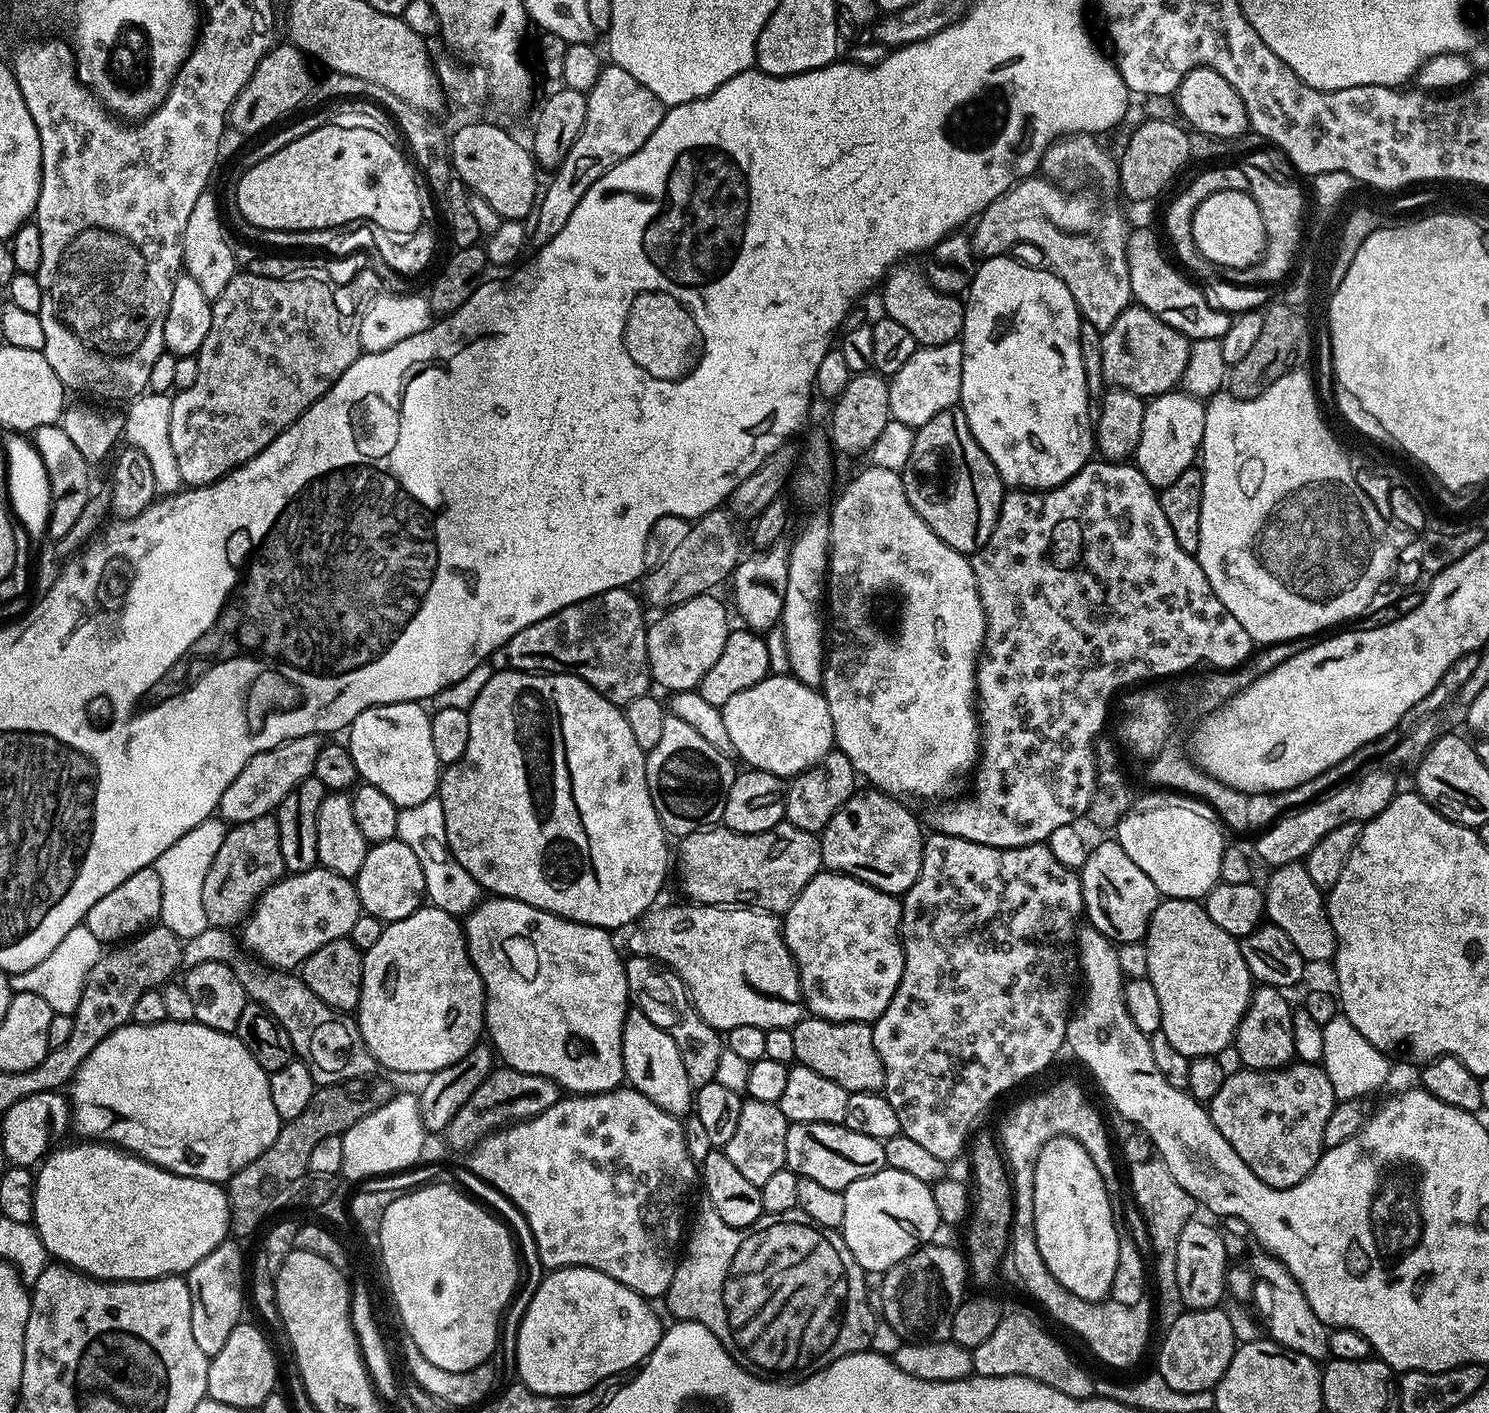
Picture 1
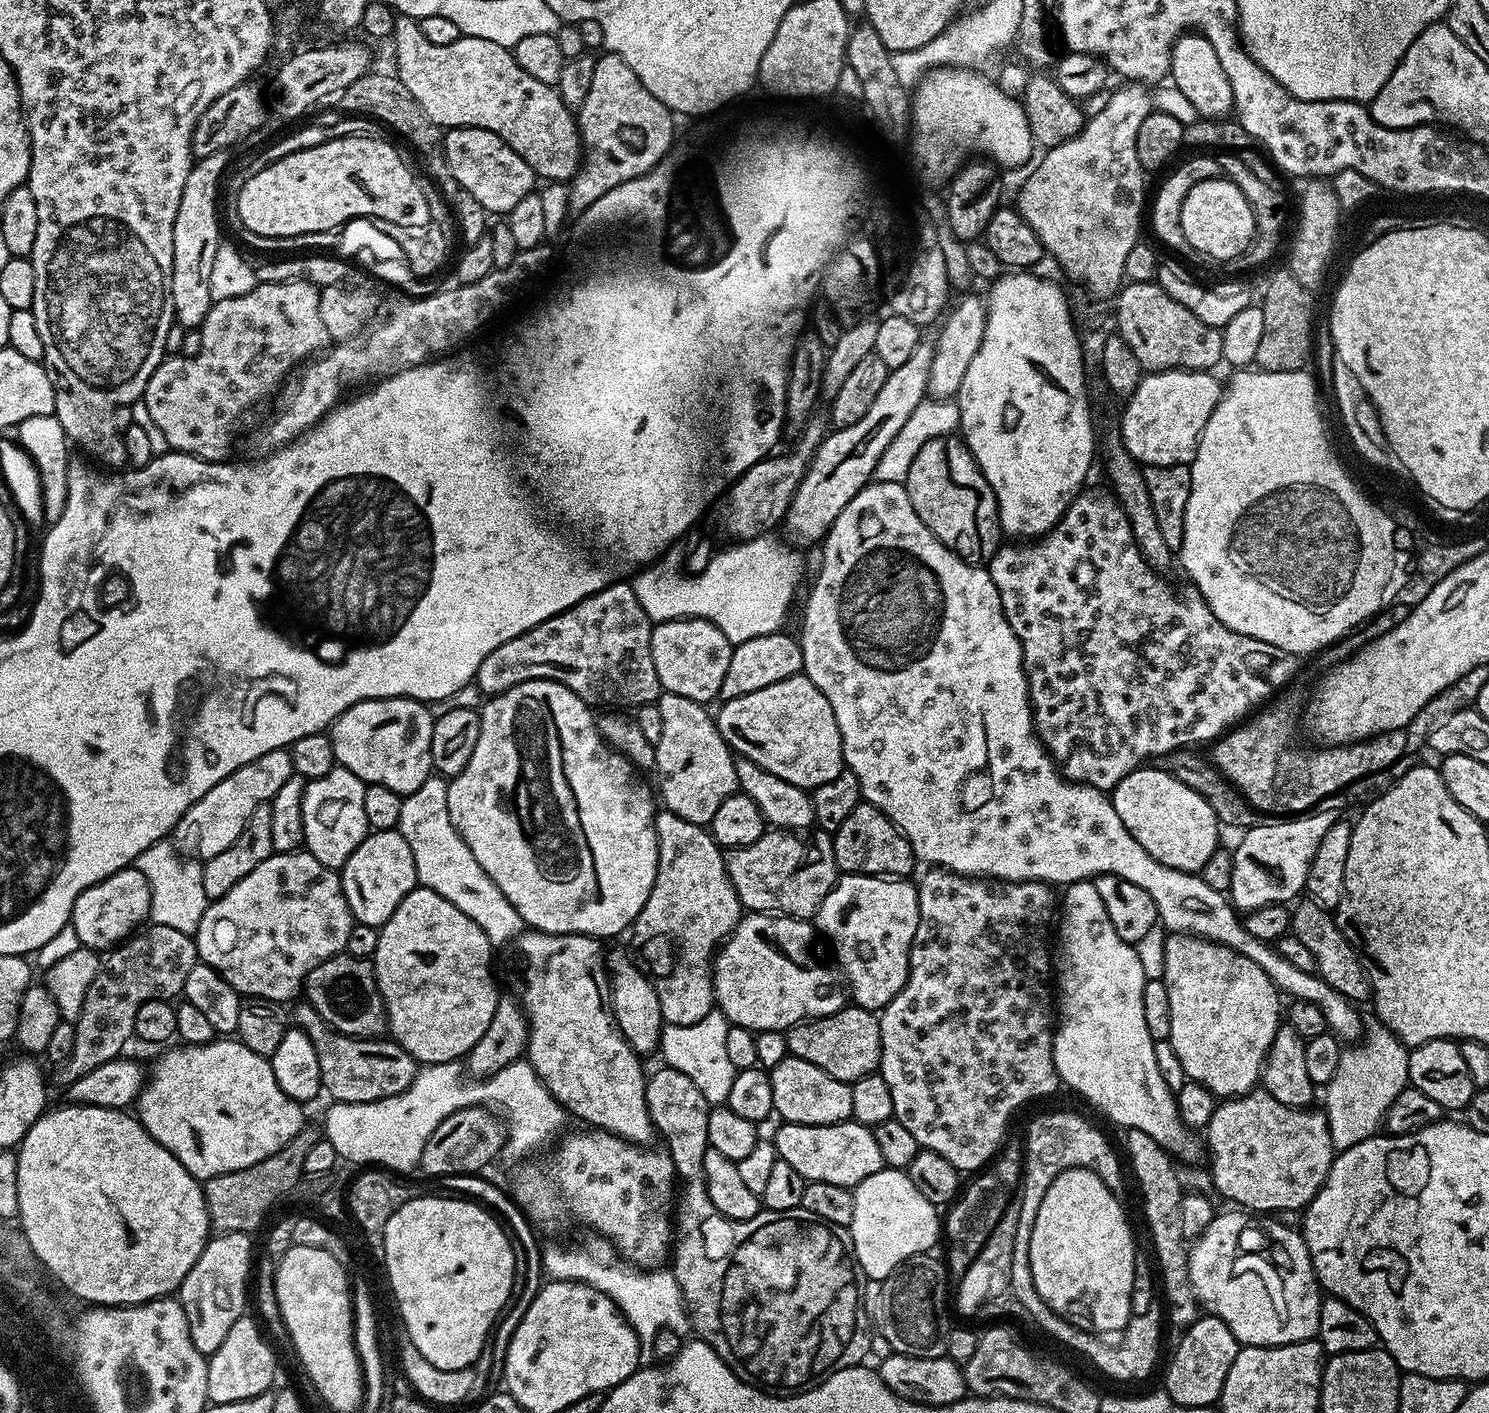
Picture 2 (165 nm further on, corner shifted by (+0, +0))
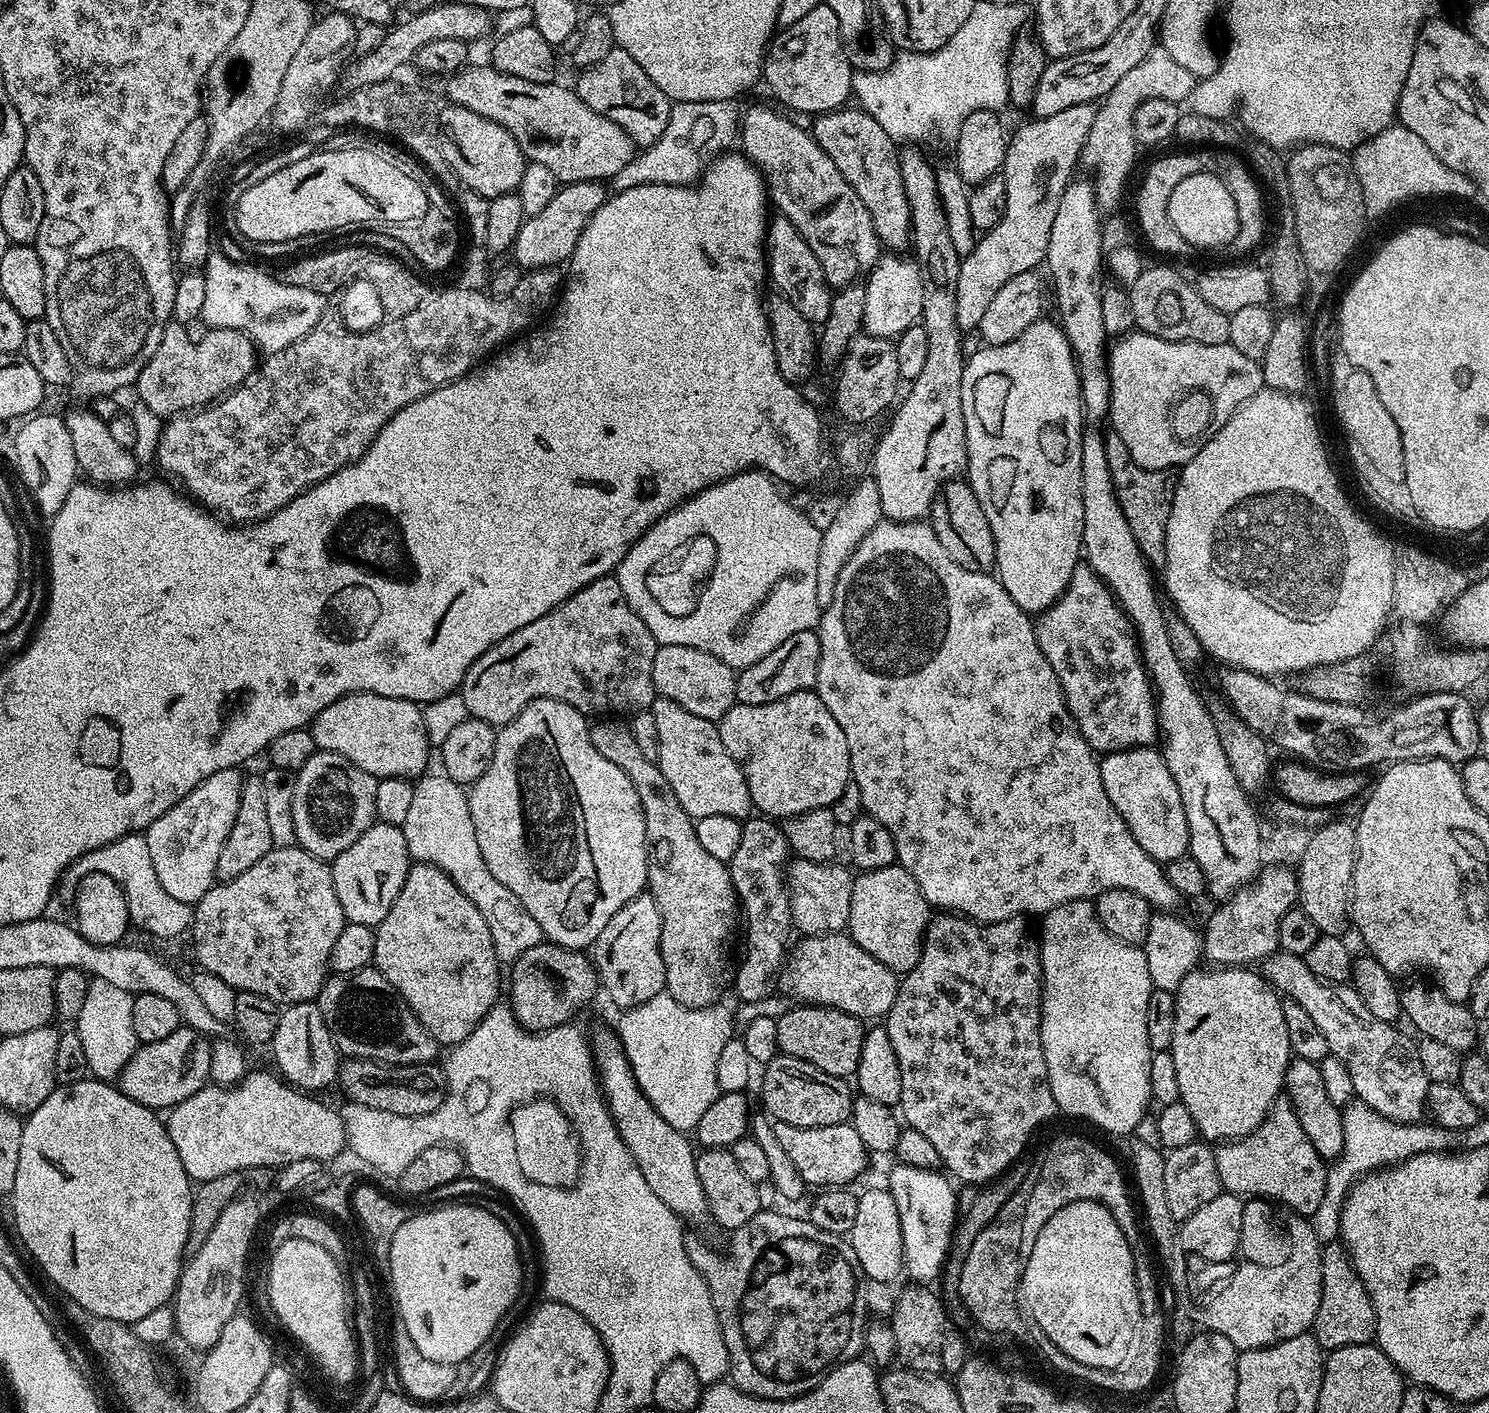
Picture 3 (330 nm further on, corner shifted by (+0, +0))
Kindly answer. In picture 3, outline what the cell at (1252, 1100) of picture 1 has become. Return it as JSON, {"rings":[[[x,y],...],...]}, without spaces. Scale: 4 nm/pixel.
{"rings":[[[1287,1095],[1276,1097],[1266,1118],[1252,1133],[1241,1140],[1221,1143],[1215,1154],[1220,1187],[1235,1196],[1263,1198],[1310,1218],[1326,1194],[1326,1162],[1314,1150],[1306,1130],[1302,1130],[1302,1122],[1298,1122],[1298,1114]]]}

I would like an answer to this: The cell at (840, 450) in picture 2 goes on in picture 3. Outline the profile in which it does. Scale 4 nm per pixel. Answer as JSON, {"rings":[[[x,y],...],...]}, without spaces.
{"rings":[[[1096,104],[1069,106],[1059,114],[1029,119],[1029,124],[1011,133],[1002,169],[1006,210],[998,226],[983,233],[973,252],[960,262],[956,327],[961,333],[968,334],[971,328],[973,331],[979,326],[982,314],[990,310],[994,294],[998,294],[1010,278],[1039,269],[1047,261],[1058,202],[1062,202],[1062,194],[1074,176],[1072,171],[1080,164],[1080,151],[1084,149],[1090,126],[1094,126],[1097,109]]]}

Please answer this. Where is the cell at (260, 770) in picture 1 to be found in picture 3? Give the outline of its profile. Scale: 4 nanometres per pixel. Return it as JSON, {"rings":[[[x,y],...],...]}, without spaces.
{"rings":[[[234,767],[210,774],[210,778],[194,786],[182,802],[170,806],[162,818],[147,828],[148,853],[154,862],[158,882],[162,882],[162,890],[166,890],[170,898],[178,898],[178,902],[194,906],[212,889],[218,854],[222,854],[222,846],[234,826],[234,818],[238,818],[240,794],[245,782],[240,772],[239,767]]]}

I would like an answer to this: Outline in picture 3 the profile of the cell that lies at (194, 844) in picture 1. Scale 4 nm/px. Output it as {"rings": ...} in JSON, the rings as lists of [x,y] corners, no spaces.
{"rings":[[[140,834],[123,836],[98,850],[90,850],[82,854],[60,876],[58,885],[59,895],[71,897],[75,893],[78,882],[86,874],[106,874],[106,878],[114,878],[118,886],[126,894],[128,918],[133,925],[136,924],[152,936],[160,940],[168,940],[171,936],[180,936],[192,927],[193,909],[189,905],[178,902],[178,898],[170,898],[166,890],[162,890],[162,882],[158,882],[158,874],[154,870],[154,862],[148,853],[145,837]]]}

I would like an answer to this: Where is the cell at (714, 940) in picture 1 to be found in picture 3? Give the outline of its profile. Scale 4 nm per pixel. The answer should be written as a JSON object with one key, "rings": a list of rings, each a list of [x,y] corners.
{"rings":[[[847,934],[804,936],[798,940],[778,976],[779,987],[784,987],[786,995],[793,996],[793,1001],[801,1005],[837,1008],[865,1022],[887,1017],[900,990],[897,973],[882,966],[874,954],[866,954]]]}

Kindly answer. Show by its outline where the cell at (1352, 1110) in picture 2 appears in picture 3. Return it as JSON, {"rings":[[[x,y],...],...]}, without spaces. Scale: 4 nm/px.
{"rings":[[[1359,1102],[1347,1105],[1343,1109],[1343,1114],[1342,1130],[1346,1134],[1344,1153],[1328,1168],[1326,1194],[1318,1205],[1318,1210],[1314,1210],[1314,1214],[1310,1217],[1314,1238],[1318,1238],[1321,1245],[1331,1244],[1339,1237],[1340,1215],[1348,1191],[1369,1172],[1401,1164],[1406,1158],[1414,1158],[1423,1152],[1443,1152],[1461,1147],[1461,1133],[1450,1132],[1432,1122],[1399,1124],[1390,1118],[1382,1118],[1382,1114]]]}

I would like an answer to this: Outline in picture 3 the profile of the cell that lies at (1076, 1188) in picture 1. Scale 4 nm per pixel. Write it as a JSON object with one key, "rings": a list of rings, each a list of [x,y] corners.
{"rings":[[[1079,1200],[1070,1202],[1042,1226],[1038,1234],[1040,1244],[1034,1245],[1034,1250],[1030,1253],[1030,1258],[1024,1267],[1024,1273],[1020,1279],[1020,1295],[1023,1307],[1030,1317],[1031,1323],[1042,1333],[1042,1336],[1058,1346],[1062,1354],[1069,1355],[1074,1362],[1080,1362],[1083,1366],[1090,1368],[1114,1369],[1121,1367],[1126,1356],[1132,1351],[1134,1341],[1138,1336],[1138,1329],[1141,1324],[1142,1313],[1140,1311],[1140,1299],[1138,1298],[1138,1286],[1136,1285],[1136,1256],[1132,1248],[1128,1245],[1128,1240],[1124,1237],[1121,1221],[1114,1218],[1114,1214],[1104,1204],[1099,1204],[1093,1200]]]}

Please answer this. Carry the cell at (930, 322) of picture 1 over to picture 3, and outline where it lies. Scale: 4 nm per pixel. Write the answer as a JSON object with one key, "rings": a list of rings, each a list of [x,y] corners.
{"rings":[[[845,106],[837,108],[835,112],[819,113],[815,117],[810,131],[812,137],[818,142],[818,146],[822,146],[822,150],[826,150],[826,154],[830,154],[830,159],[834,161],[834,166],[838,166],[838,170],[842,170],[842,178],[846,178],[846,182],[850,182],[850,186],[858,194],[858,198],[862,198],[862,206],[866,206],[866,210],[870,210],[870,218],[874,222],[874,230],[878,234],[881,245],[888,250],[907,249],[912,235],[912,219],[910,218],[910,206],[906,202],[906,190],[902,186],[902,170],[900,169],[900,154],[897,141],[892,140],[890,134],[886,134],[886,130],[882,130],[882,126],[878,126],[878,122],[874,118],[870,118],[870,114],[866,114],[863,108],[859,106]]]}

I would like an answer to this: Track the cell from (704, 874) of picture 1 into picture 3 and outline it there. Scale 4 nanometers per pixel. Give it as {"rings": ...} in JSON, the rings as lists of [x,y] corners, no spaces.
{"rings":[[[796,858],[787,865],[786,883],[788,901],[792,907],[792,922],[799,931],[801,928],[804,936],[835,936],[848,927],[854,876],[836,863],[823,864]]]}

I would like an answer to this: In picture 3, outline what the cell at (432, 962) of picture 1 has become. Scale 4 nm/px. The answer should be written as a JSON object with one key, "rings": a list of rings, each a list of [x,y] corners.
{"rings":[[[416,862],[409,867],[406,882],[398,898],[394,898],[394,906],[390,906],[390,914],[382,918],[374,931],[374,967],[396,988],[397,994],[410,1006],[422,1026],[426,1026],[437,1045],[455,1046],[463,1042],[501,999],[502,961],[496,956],[486,918],[478,914],[474,902],[454,886],[452,879],[433,864]]]}

